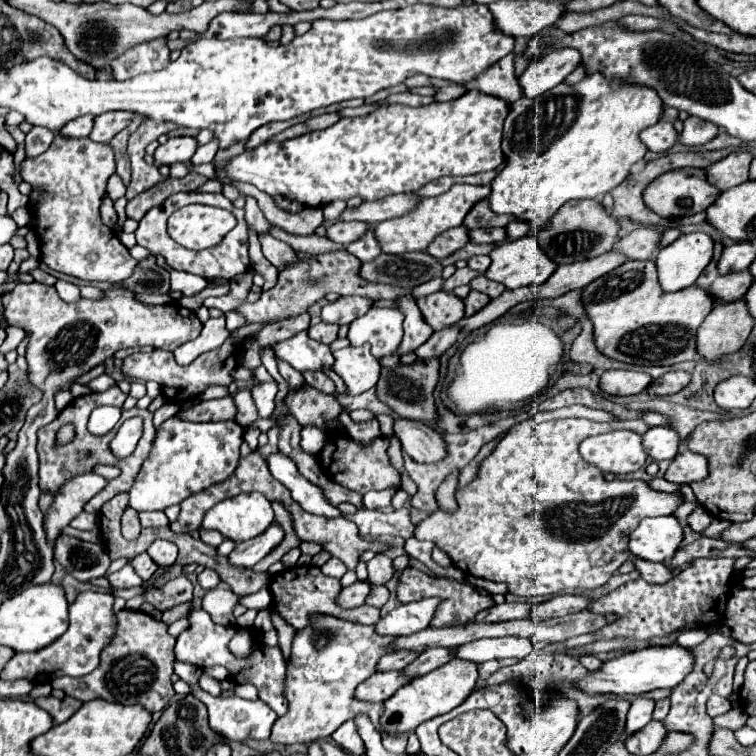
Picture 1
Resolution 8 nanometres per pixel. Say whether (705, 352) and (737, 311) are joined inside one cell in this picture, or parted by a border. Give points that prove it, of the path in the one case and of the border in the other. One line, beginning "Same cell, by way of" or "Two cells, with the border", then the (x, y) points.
Same cell, by way of (725, 334)

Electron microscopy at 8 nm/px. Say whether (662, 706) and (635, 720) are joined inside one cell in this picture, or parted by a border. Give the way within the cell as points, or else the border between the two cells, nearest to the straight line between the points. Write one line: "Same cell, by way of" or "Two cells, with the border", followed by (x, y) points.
Two cells, with the border (651, 720), (651, 713), (654, 712), (655, 703)

